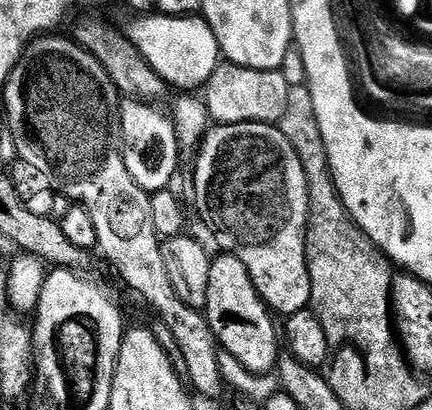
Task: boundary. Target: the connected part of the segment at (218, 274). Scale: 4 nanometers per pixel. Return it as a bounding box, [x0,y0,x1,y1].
[203,253,279,373]

